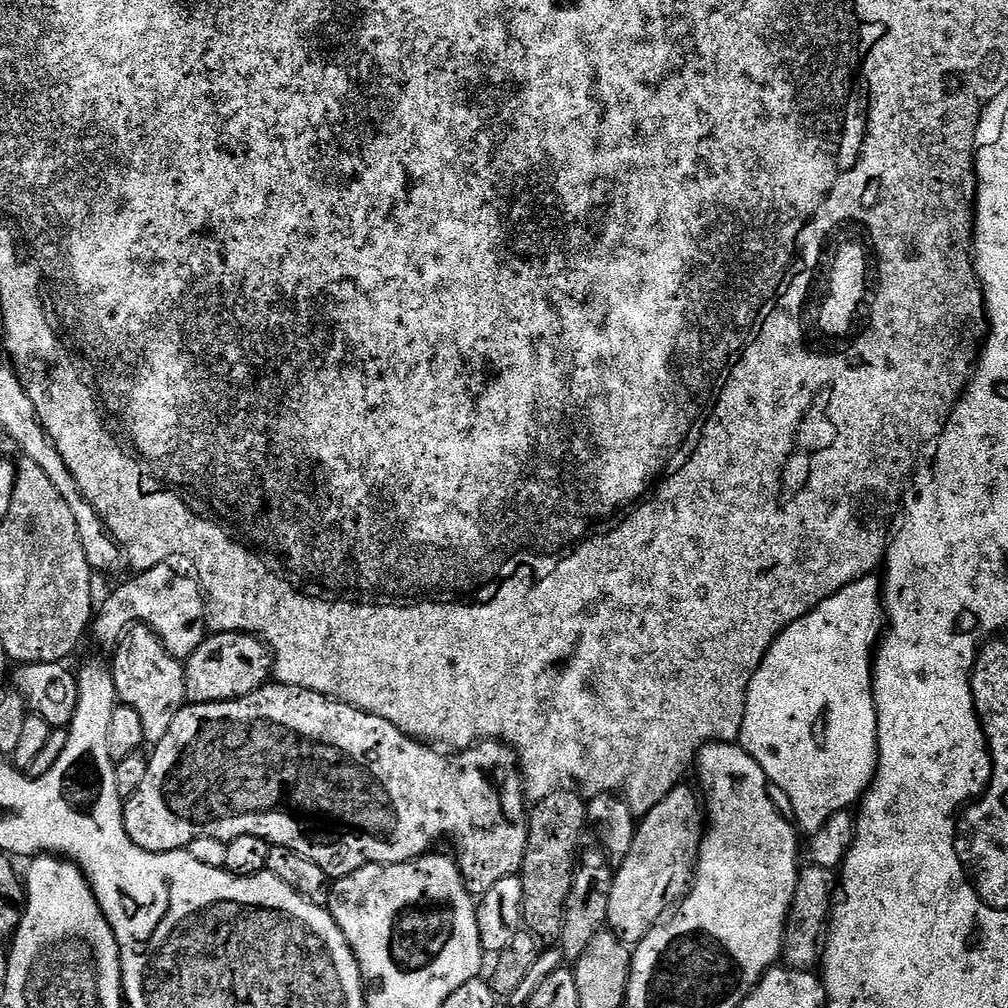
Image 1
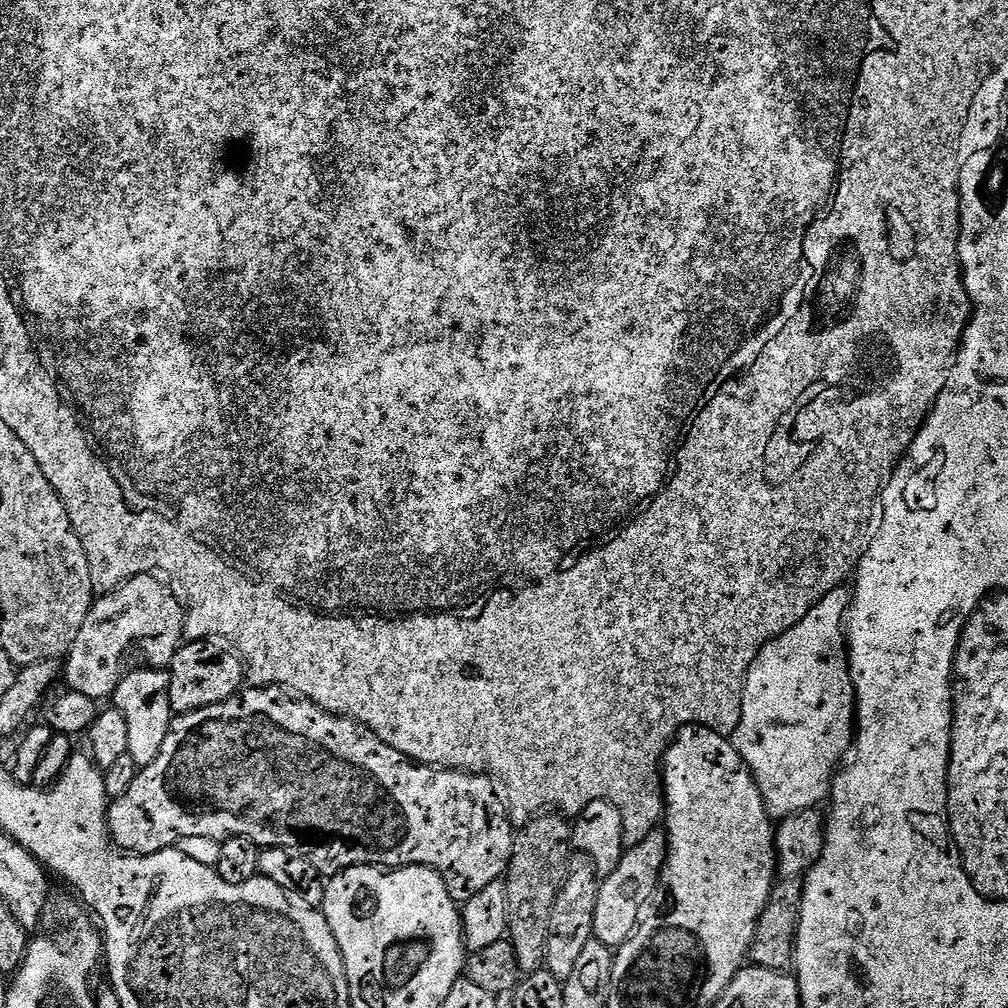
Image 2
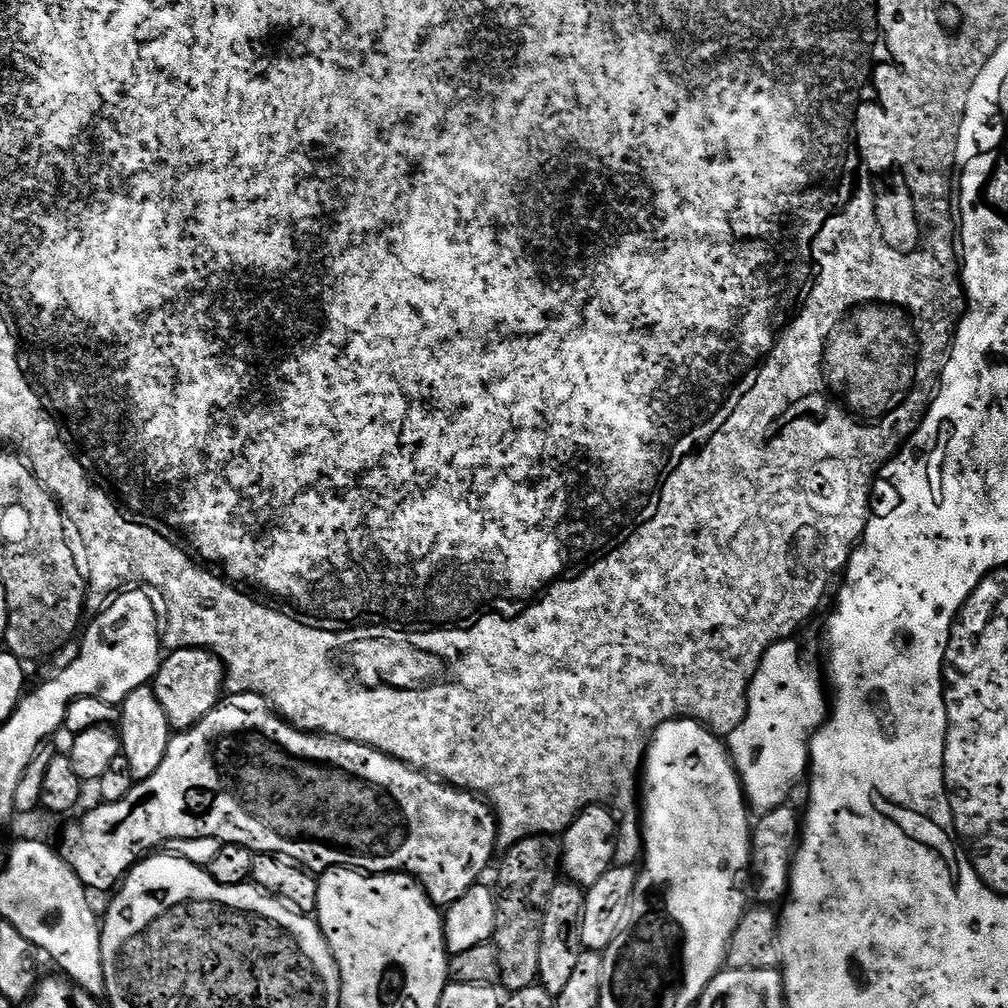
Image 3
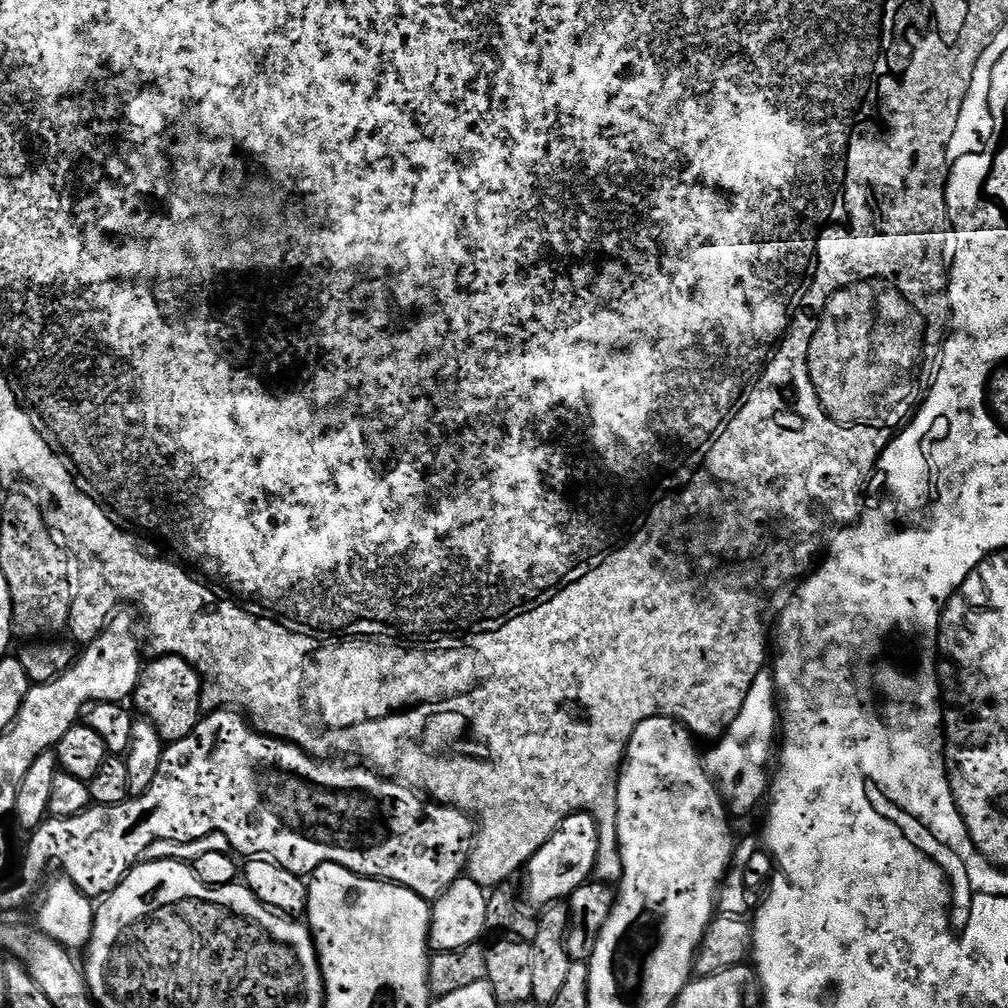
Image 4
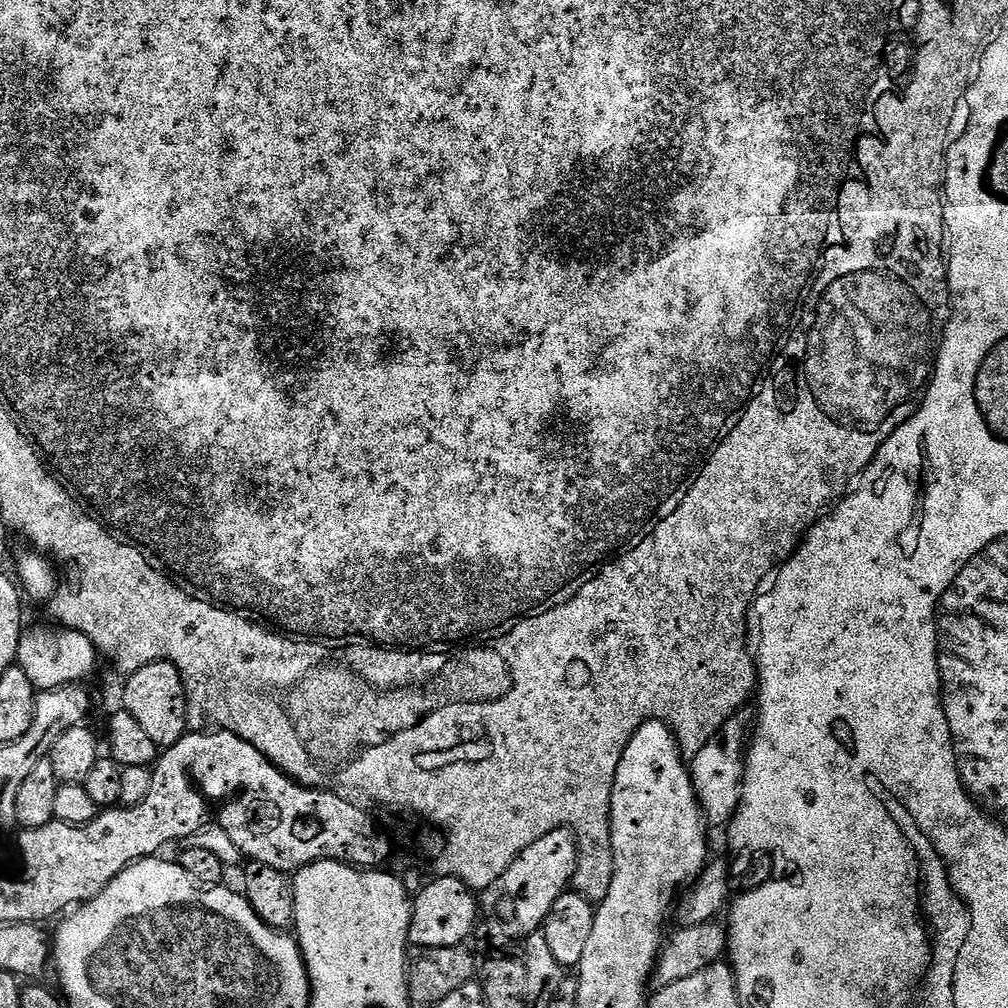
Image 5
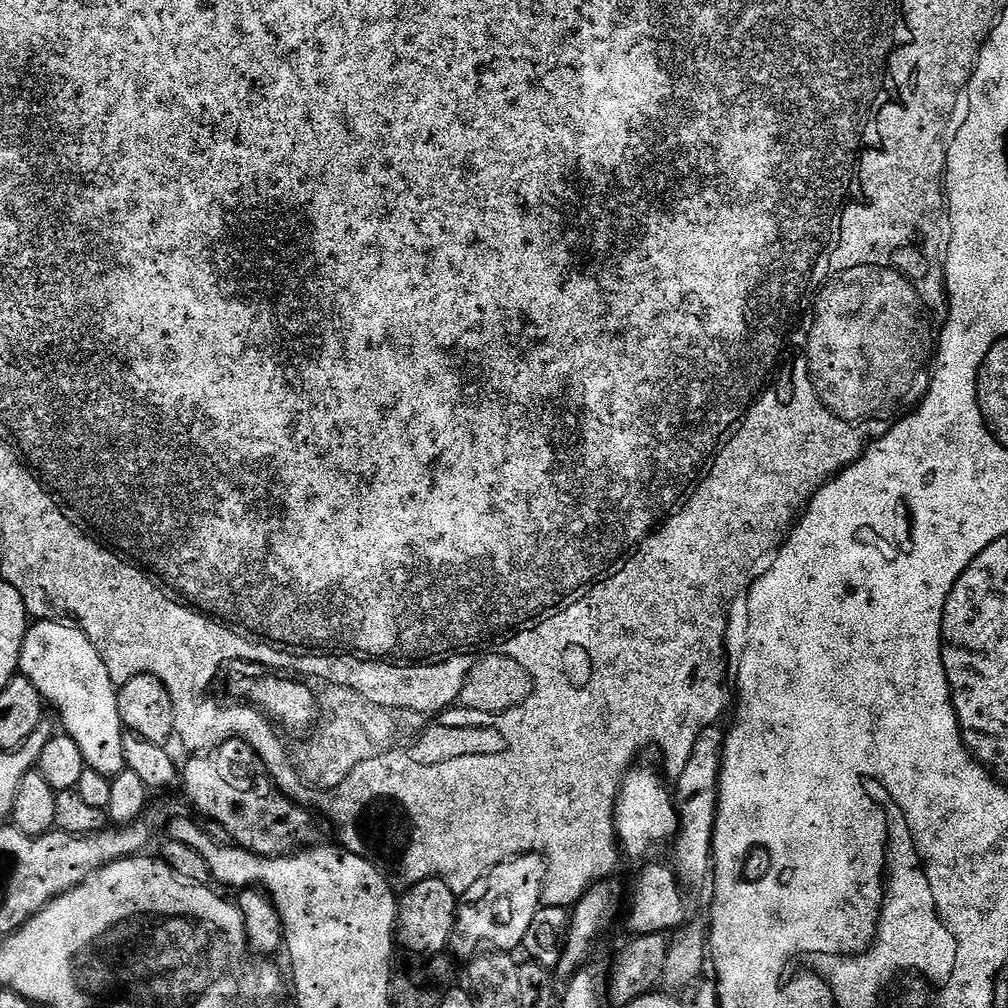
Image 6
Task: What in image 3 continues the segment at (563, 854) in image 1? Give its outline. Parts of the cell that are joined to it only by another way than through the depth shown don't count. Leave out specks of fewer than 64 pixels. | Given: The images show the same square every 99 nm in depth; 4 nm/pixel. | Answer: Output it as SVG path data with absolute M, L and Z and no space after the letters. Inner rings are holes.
M545 834L526 838L514 846L510 846L503 853L504 861L500 864L500 873L496 876L496 884L494 883L496 929L491 943L495 944L498 950L499 983L505 984L509 993L526 990L539 981L538 954L542 950L542 918L546 910L546 898L550 898L550 890L554 890L558 879L558 861L561 851L561 841L555 835Z

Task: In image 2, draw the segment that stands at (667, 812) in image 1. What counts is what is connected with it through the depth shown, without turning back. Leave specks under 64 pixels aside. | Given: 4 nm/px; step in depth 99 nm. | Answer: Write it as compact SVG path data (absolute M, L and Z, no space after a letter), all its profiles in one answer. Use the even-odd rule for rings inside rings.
M657 830L650 834L638 846L625 851L622 862L618 862L618 870L614 874L603 877L598 894L598 907L594 909L593 937L610 949L621 948L636 931L660 887L664 864L668 860L668 837L663 831Z

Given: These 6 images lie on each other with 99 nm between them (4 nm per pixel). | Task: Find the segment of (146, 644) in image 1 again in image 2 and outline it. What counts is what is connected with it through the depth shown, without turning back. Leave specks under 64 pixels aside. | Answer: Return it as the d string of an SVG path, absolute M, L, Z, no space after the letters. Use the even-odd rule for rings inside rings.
M151 666L125 671L120 677L116 692L110 700L126 714L128 756L141 769L150 766L158 754L162 754L162 742L172 731L174 713L170 706L170 678L168 672Z

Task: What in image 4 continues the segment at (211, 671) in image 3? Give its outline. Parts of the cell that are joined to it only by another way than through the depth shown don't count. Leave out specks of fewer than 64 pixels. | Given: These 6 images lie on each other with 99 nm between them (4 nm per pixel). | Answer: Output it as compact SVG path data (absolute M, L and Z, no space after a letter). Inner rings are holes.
M158 656L141 667L138 686L134 693L135 711L148 720L158 730L165 745L186 738L202 719L202 701L200 698L201 679L195 666L180 656Z

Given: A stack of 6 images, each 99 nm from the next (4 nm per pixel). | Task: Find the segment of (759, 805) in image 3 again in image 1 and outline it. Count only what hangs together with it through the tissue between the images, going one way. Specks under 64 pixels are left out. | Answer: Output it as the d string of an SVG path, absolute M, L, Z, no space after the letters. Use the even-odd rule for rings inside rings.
M875 575L861 576L853 584L848 584L842 590L830 594L818 606L814 606L814 610L810 610L802 618L798 618L798 622L791 624L768 647L762 662L756 665L756 670L752 674L752 680L748 684L748 690L744 693L744 717L740 723L739 743L752 755L754 762L758 762L758 766L762 766L769 785L777 793L780 791L788 799L788 804L792 807L793 812L791 815L794 817L801 833L811 834L817 832L831 816L851 809L867 792L869 785L872 784L873 777L876 776L878 753L876 742L876 707L872 698L872 666L874 663L874 653L881 636L882 584Z

